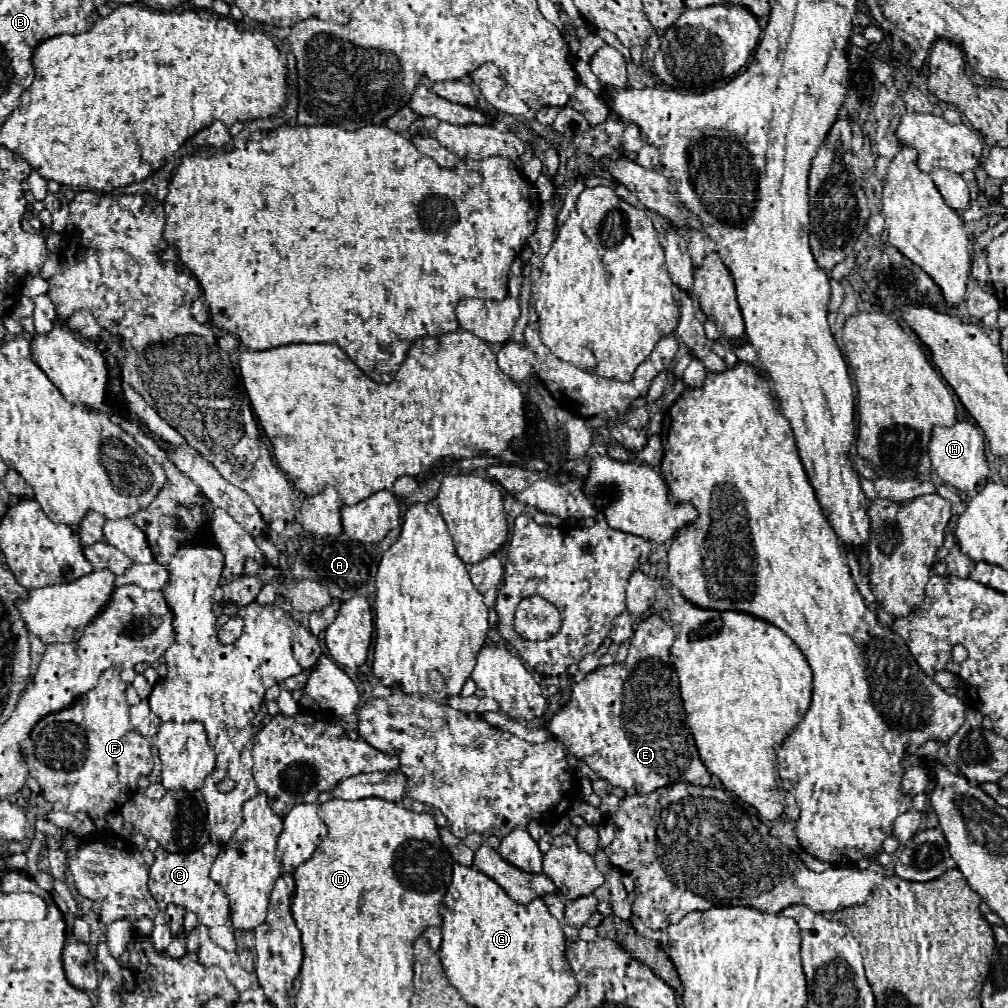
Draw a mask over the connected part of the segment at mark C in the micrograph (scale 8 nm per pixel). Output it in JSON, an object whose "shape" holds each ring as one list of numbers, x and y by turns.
{"shape":[[205,844,203,848,191,852,191,854,171,854,163,848,157,848,155,852,155,864,149,868,149,890,157,902,171,902,177,906,183,906,185,910,195,912,201,926,215,926,215,924,227,924,227,896,215,880,211,880,209,872,211,866,219,854,219,844]]}

